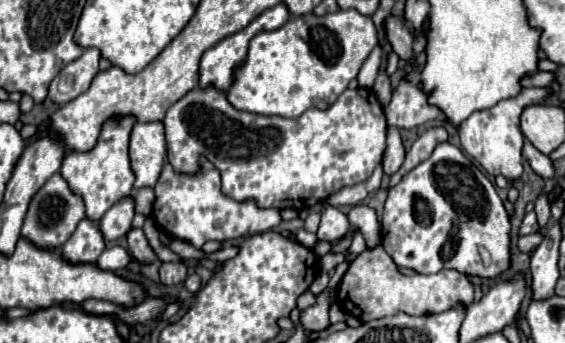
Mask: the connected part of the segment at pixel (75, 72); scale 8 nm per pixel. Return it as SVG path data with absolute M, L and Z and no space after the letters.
M87 48L81 58L67 64L51 82L49 98L55 104L67 104L75 100L79 94L83 94L89 86L95 74L99 72L99 60L101 52L97 48Z

